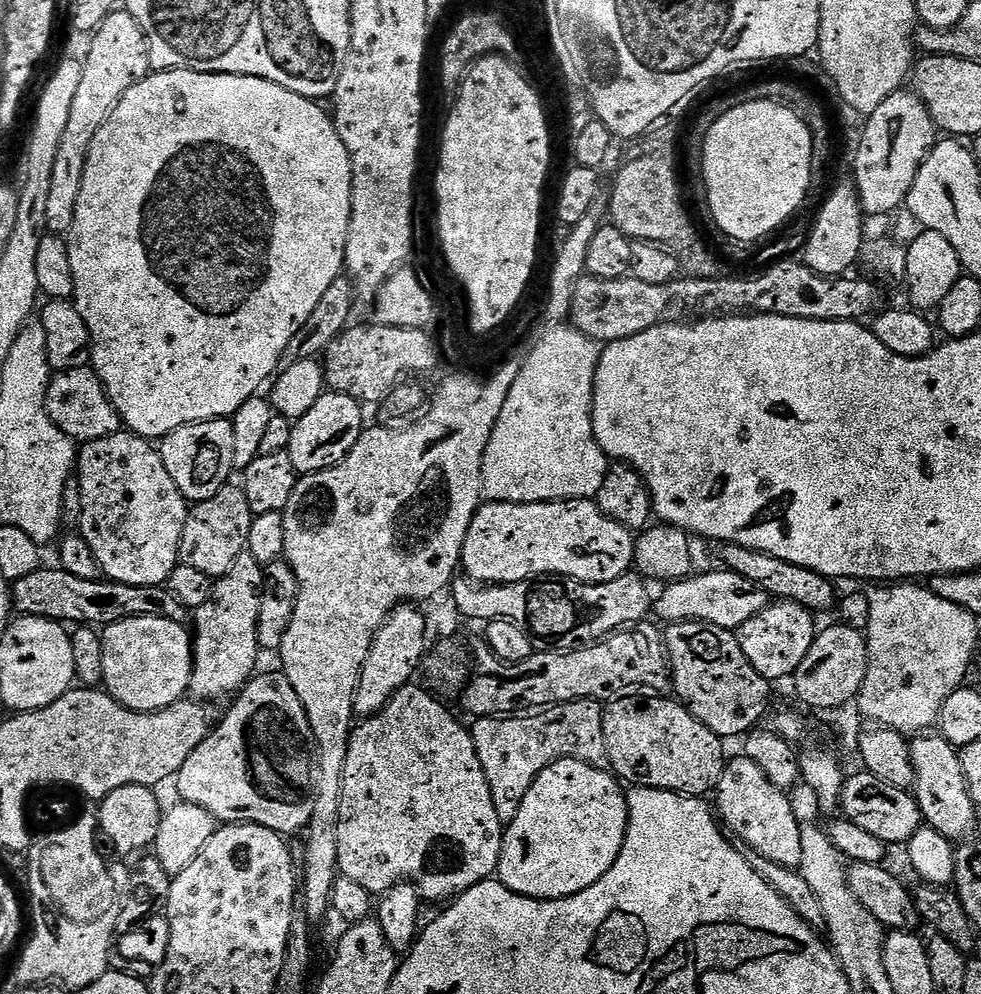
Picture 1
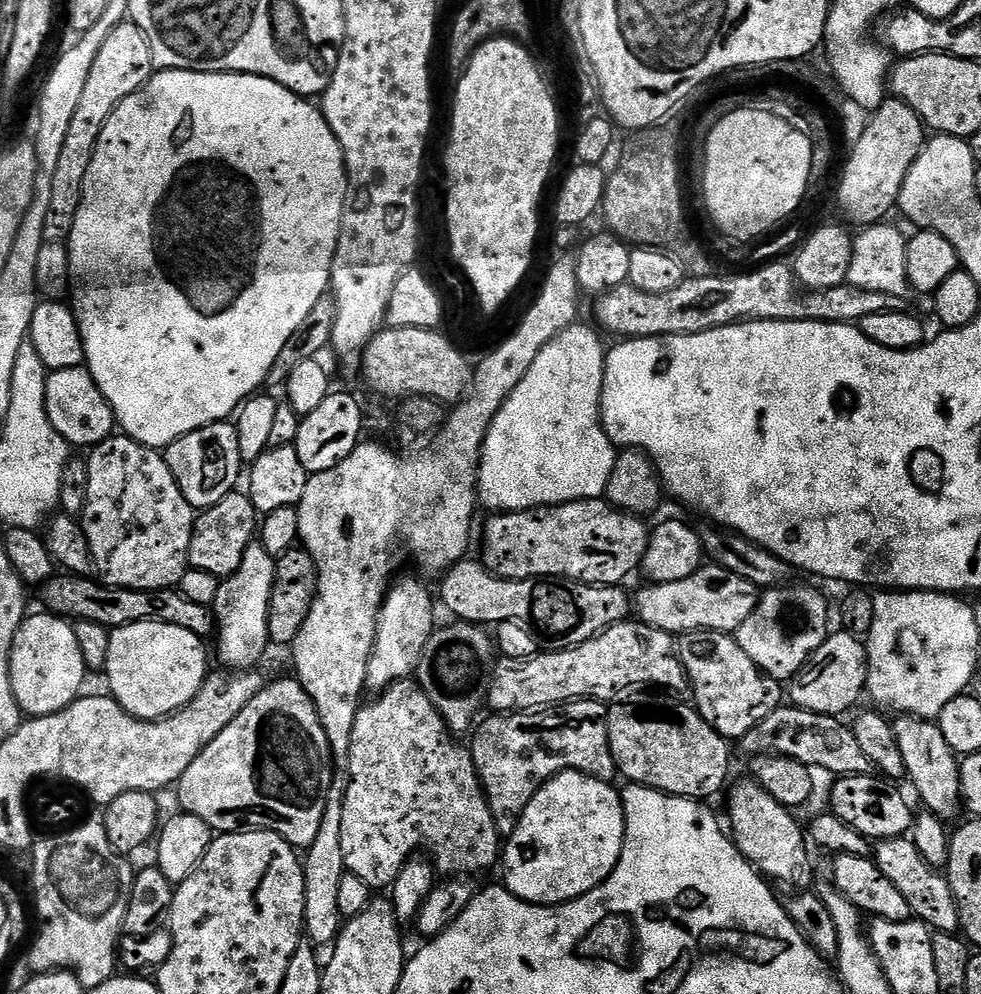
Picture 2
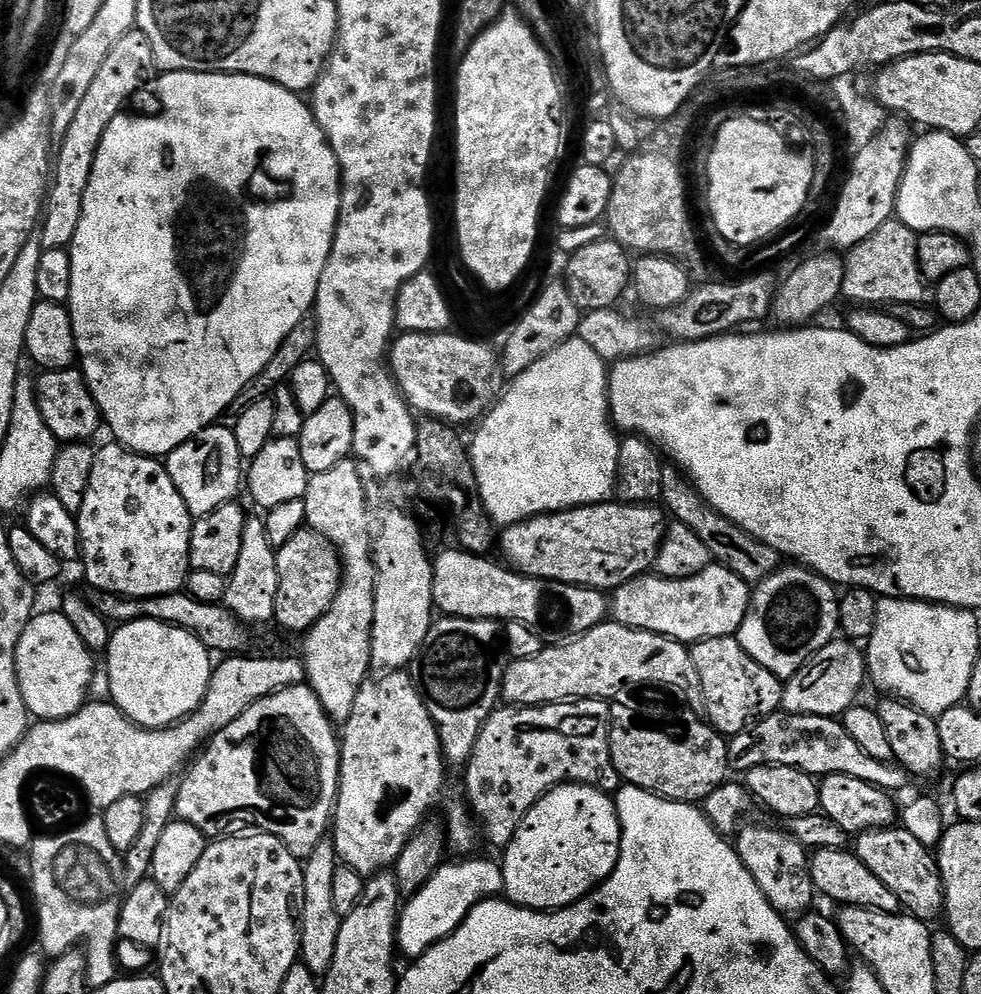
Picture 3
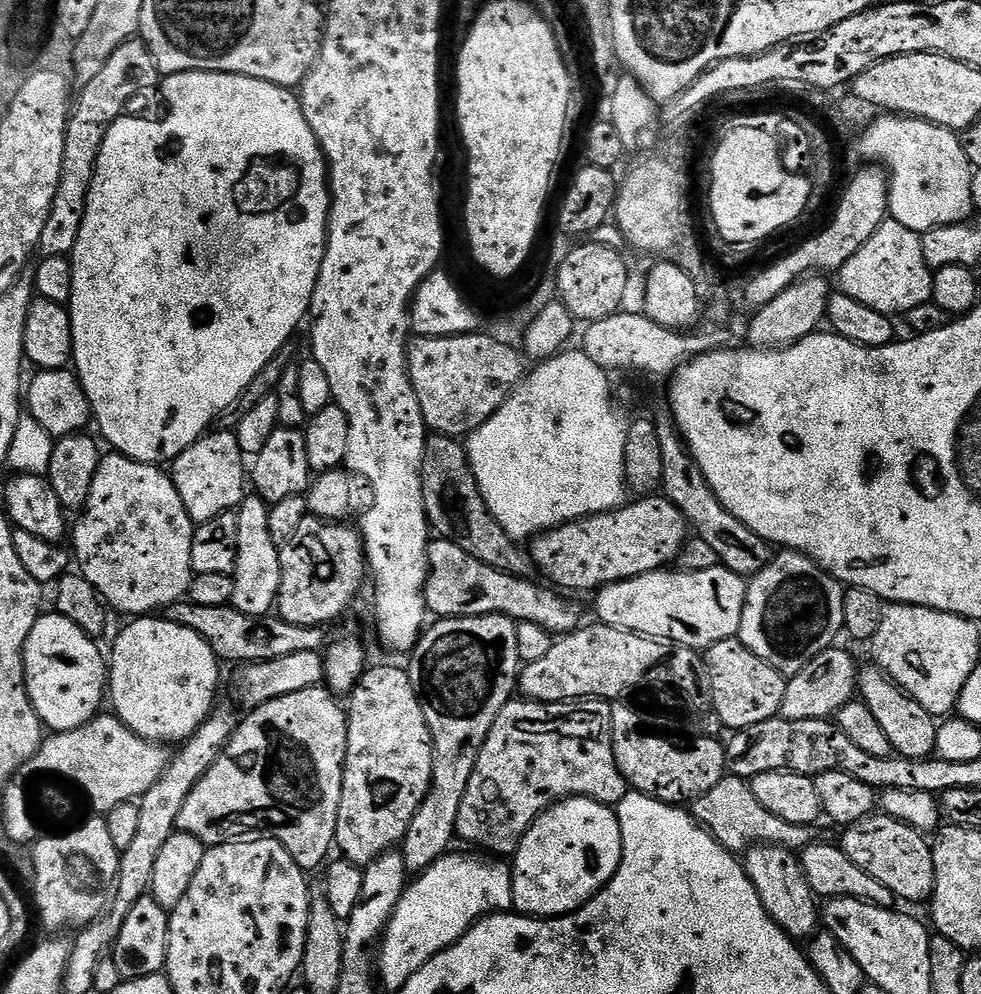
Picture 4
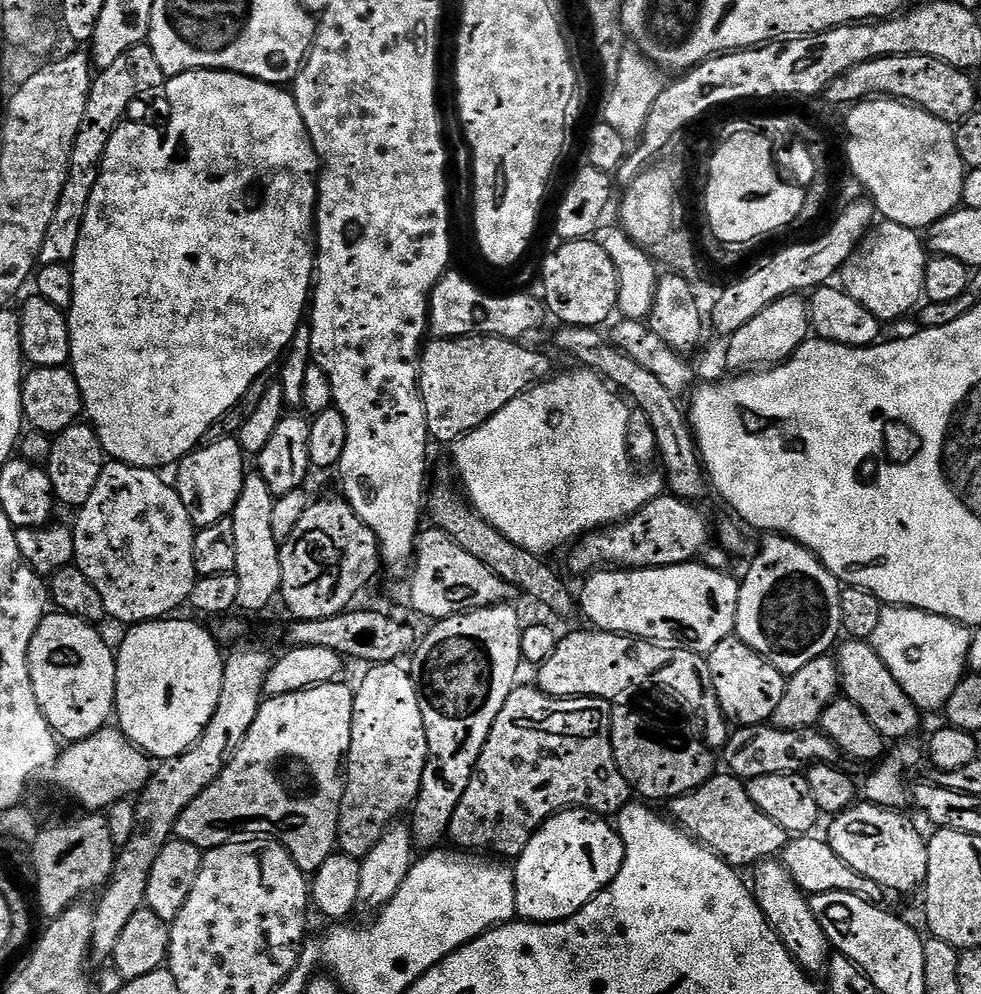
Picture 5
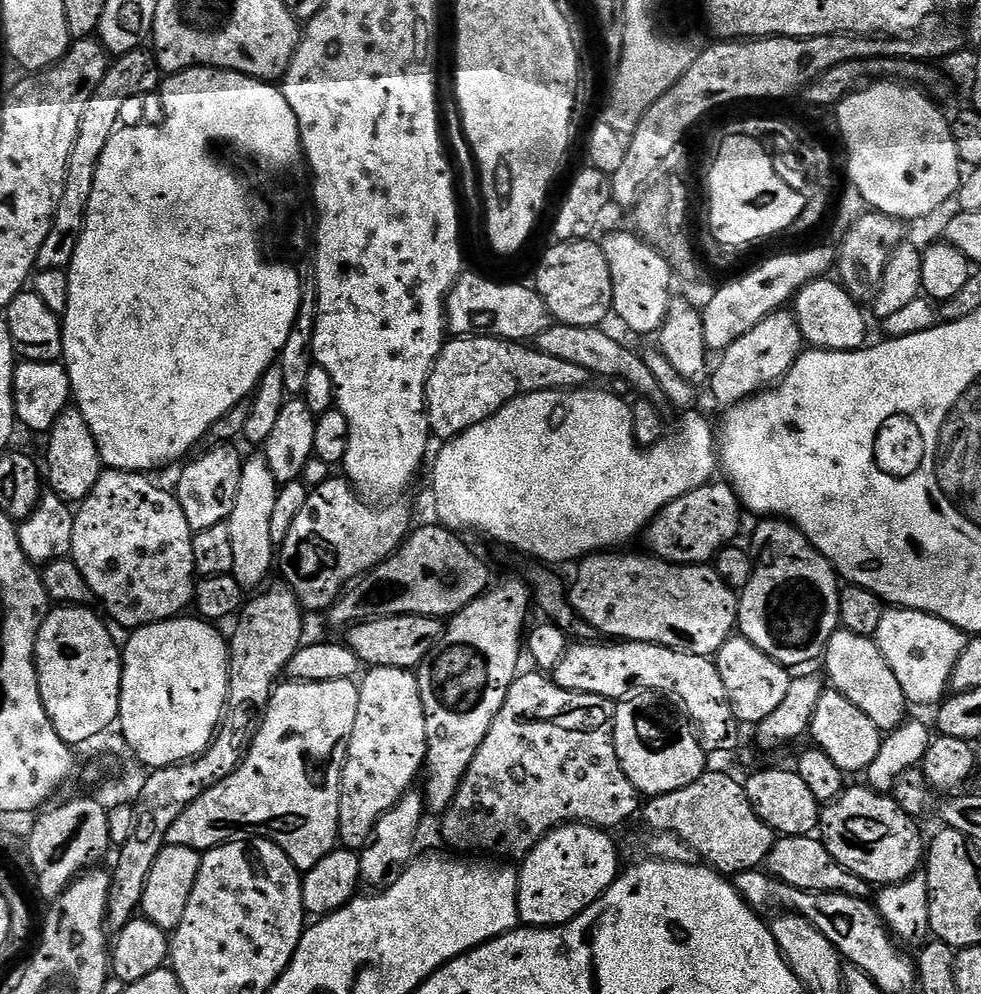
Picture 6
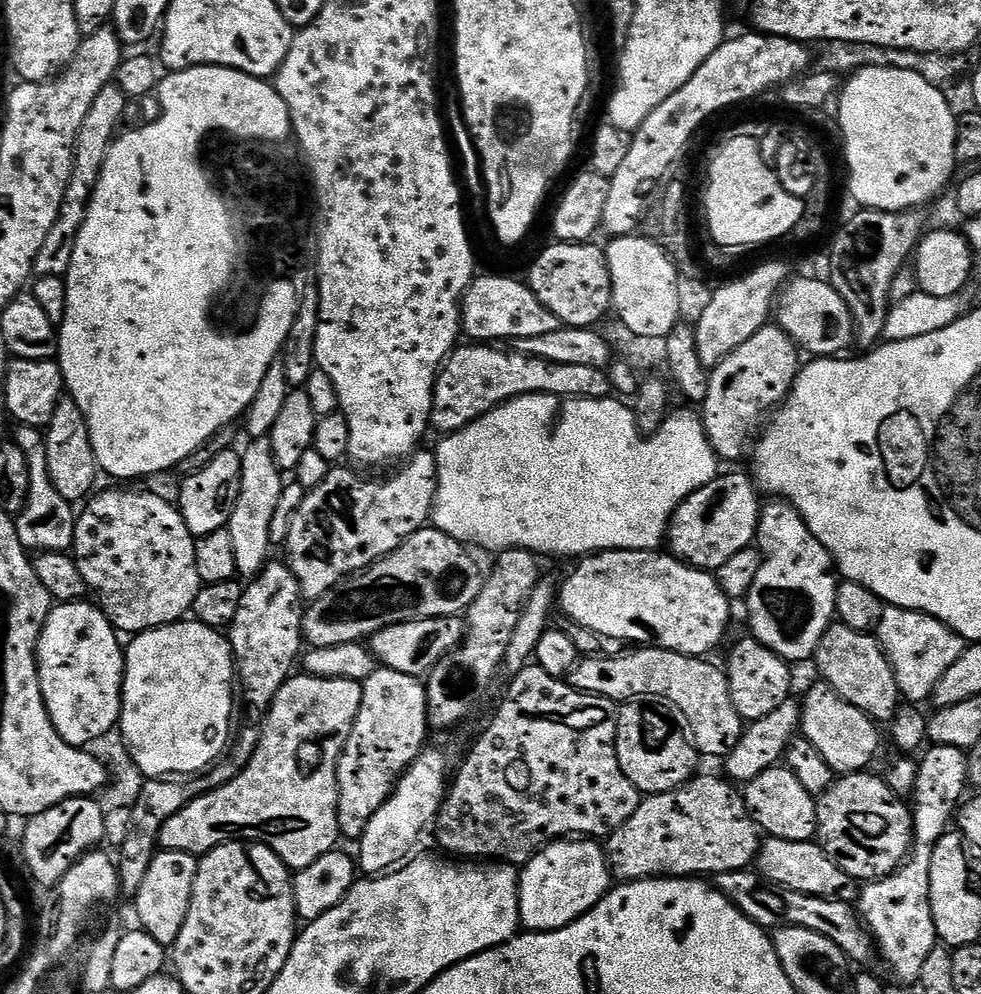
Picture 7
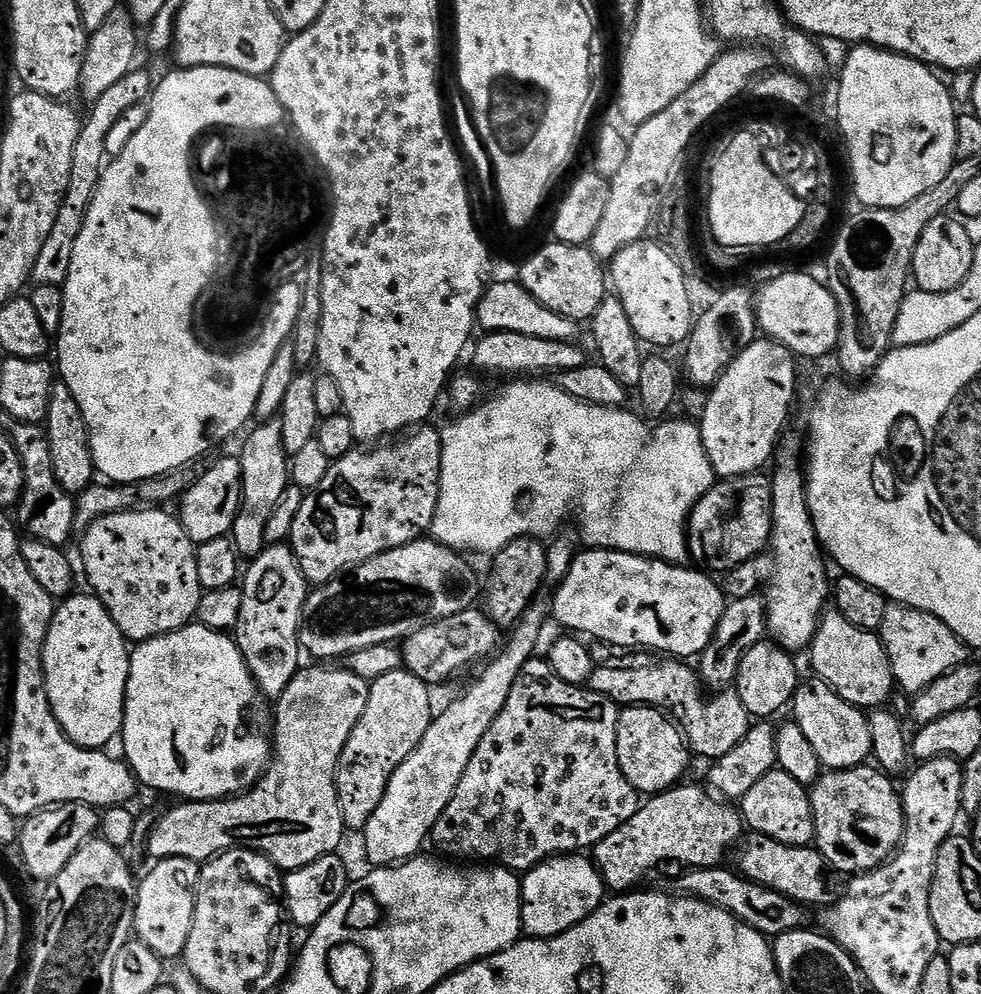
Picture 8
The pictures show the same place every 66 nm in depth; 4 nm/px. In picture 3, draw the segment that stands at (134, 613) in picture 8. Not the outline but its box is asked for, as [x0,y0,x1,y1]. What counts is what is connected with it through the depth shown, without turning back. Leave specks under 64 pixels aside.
[75,442,194,600]

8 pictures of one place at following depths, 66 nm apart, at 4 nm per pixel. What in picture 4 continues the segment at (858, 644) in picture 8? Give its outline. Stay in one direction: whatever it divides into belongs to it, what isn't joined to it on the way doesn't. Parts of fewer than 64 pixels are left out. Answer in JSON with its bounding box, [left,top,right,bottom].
[858,667,937,760]

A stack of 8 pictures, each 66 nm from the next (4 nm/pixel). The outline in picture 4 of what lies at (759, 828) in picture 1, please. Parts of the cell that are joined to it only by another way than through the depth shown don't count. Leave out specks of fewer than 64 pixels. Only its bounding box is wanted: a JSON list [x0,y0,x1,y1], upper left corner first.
[743,844,822,942]

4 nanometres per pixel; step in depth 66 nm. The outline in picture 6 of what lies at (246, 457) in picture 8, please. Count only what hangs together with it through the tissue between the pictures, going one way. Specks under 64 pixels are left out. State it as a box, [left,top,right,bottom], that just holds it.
[226,454,280,590]

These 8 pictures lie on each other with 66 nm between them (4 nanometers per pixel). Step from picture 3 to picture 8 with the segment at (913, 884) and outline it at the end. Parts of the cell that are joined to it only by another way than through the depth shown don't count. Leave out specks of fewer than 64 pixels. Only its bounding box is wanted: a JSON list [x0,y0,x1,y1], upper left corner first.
[811,767,904,874]

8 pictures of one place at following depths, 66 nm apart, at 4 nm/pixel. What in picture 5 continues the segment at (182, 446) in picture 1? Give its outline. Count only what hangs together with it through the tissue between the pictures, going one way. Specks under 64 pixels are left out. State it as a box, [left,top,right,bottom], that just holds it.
[174,438,246,528]

